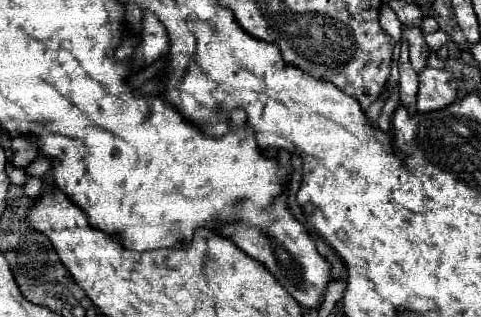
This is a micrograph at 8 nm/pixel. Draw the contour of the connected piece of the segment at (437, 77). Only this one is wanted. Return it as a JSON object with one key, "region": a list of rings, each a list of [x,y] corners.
{"region":[[[425,66],[423,72],[419,72],[419,92],[417,92],[417,112],[431,112],[431,110],[441,110],[449,106],[457,98],[457,80],[451,72],[447,70],[437,70]]]}

